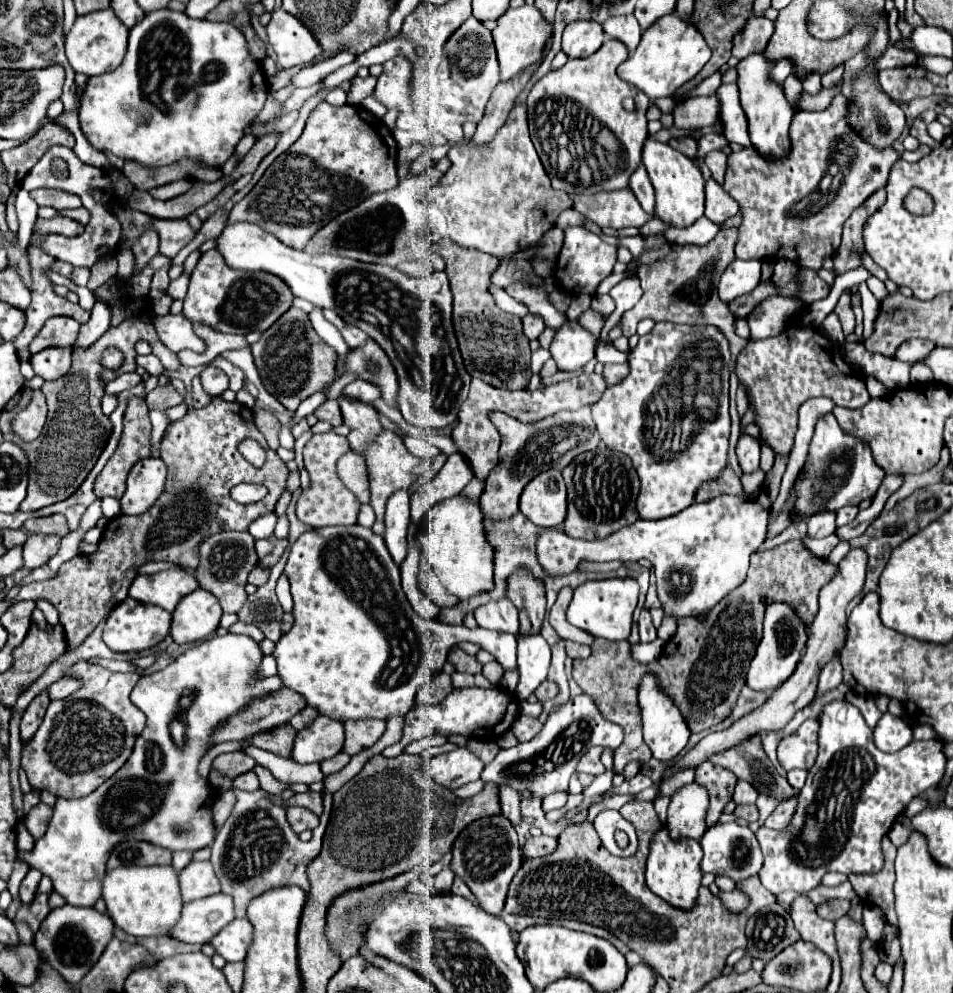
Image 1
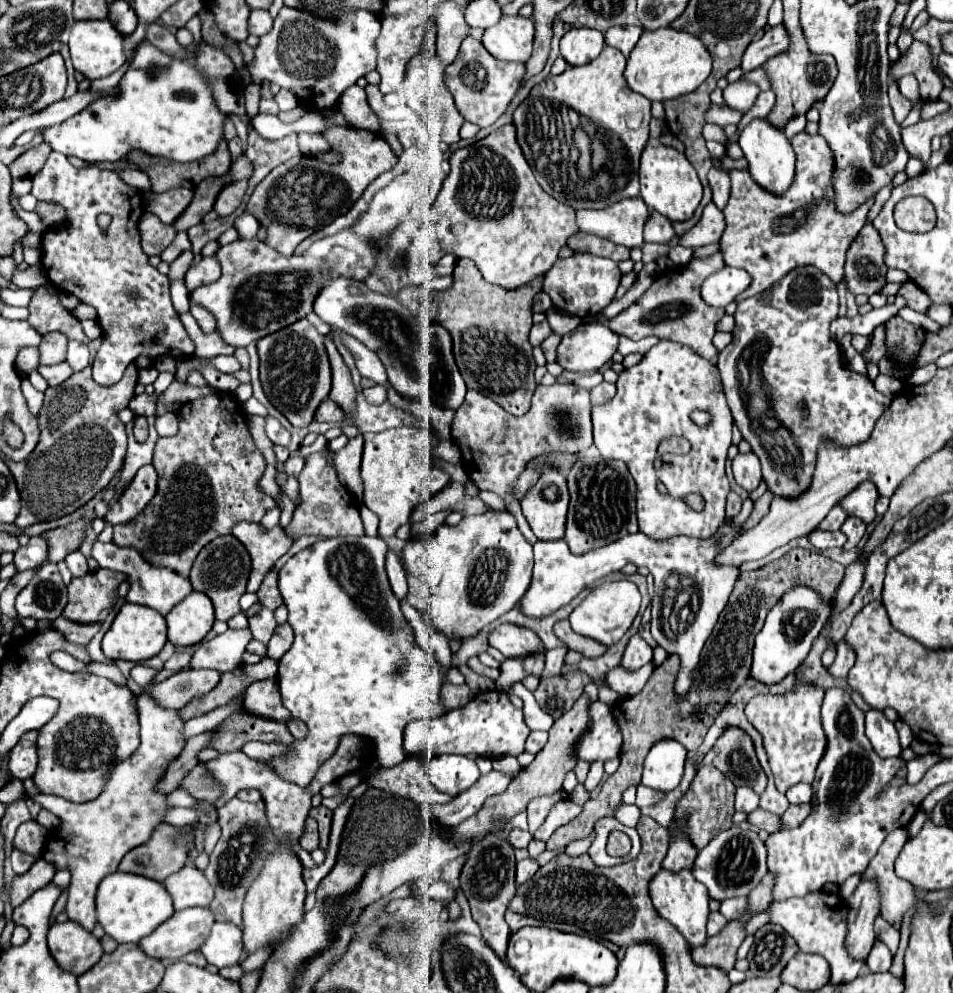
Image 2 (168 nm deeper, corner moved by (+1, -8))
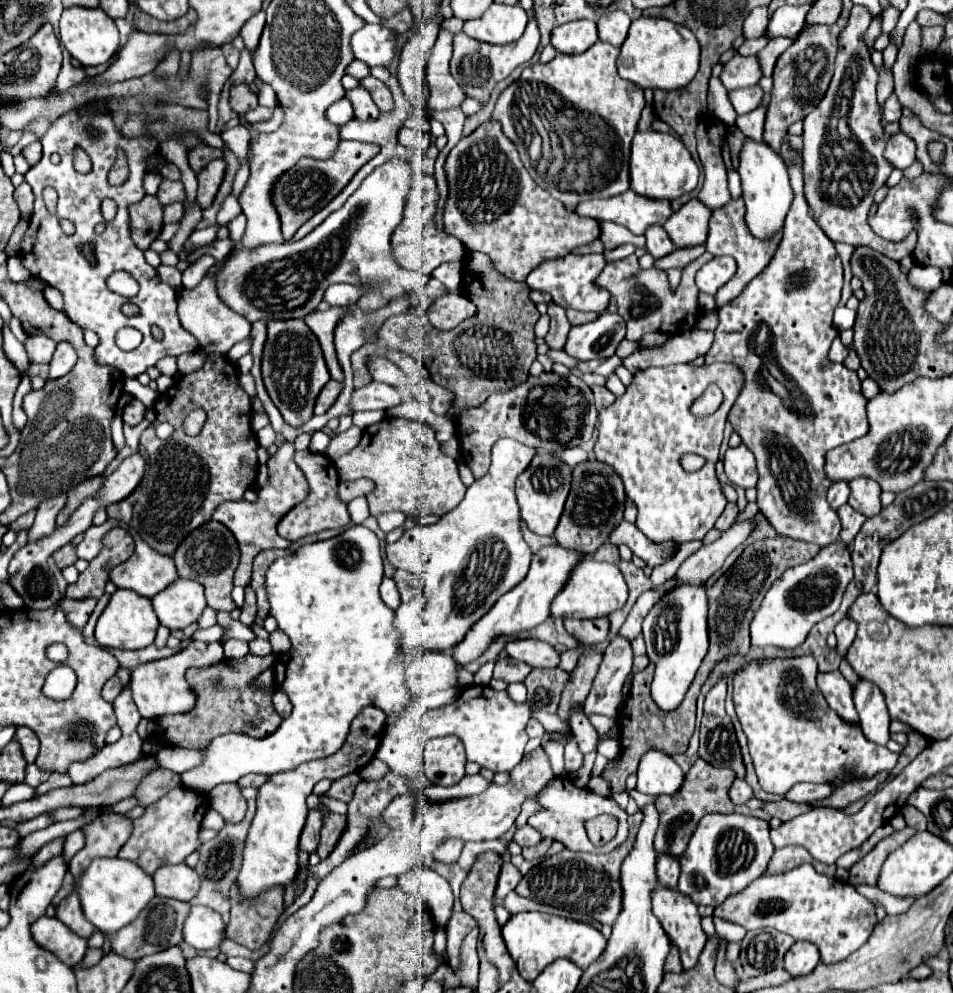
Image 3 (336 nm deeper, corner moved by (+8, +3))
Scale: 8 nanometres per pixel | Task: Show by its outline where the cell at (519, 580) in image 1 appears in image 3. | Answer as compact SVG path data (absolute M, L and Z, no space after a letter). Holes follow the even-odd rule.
M499 659L495 663L495 671L493 671L493 679L505 681L505 683L515 683L515 681L523 681L529 675L531 667L523 665L521 661L507 661L507 659Z

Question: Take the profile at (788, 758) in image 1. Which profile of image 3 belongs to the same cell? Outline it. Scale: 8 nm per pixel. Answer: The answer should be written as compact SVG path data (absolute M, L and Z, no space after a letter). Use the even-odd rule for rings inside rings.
M809 655L789 657L789 659L759 659L747 661L733 675L733 707L741 721L743 733L749 741L749 753L755 765L755 773L765 791L785 795L795 783L833 783L837 779L857 781L871 779L879 771L891 771L897 763L897 753L891 753L887 747L871 743L861 733L861 727L841 719L821 695L817 683L817 661Z

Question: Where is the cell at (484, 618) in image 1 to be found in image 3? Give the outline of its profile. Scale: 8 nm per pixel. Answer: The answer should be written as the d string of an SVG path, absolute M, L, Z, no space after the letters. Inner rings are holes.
M521 639L521 641L511 641L507 643L505 651L515 659L515 661L523 661L531 667L539 667L539 669L551 669L559 665L559 653L537 639Z

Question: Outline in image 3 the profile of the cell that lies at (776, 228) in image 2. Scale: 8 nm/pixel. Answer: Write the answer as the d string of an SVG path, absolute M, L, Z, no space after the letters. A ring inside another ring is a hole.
M731 201L729 205L725 205L725 209L719 209L717 213L711 215L709 221L709 237L705 243L705 249L713 255L731 255L737 261L737 273L735 277L731 277L717 293L715 293L715 309L721 309L723 305L731 303L735 297L739 297L739 293L745 289L745 285L755 279L771 261L775 249L773 245L779 245L779 241L769 241L769 245L761 245L761 241L757 241L755 237L749 237L749 229L745 229L745 203L739 201Z

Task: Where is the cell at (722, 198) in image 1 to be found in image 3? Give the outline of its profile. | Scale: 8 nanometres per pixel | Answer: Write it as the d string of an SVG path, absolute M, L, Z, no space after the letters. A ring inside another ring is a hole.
M691 199L673 213L673 217L663 225L663 229L667 231L669 239L675 243L677 249L703 245L709 217L711 211L705 209L705 205L701 205L697 199Z

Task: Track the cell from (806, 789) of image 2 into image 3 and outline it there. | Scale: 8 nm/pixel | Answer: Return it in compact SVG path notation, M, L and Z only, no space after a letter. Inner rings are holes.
M805 783L805 785L795 785L785 799L789 801L797 801L797 803L813 803L813 801L821 801L827 799L835 793L837 787L833 785L813 785L813 783Z

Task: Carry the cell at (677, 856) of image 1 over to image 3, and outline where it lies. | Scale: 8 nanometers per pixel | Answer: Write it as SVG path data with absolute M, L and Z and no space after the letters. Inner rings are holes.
M659 887L657 893L653 893L653 913L661 921L671 945L679 949L683 969L693 969L707 941L697 905L687 897L681 897L677 889Z

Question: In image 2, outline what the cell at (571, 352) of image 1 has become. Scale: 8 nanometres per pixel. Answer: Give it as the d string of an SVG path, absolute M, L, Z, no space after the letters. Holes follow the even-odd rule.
M600 322L582 324L580 328L562 338L556 362L566 372L596 372L612 360L616 346L618 336L608 326Z

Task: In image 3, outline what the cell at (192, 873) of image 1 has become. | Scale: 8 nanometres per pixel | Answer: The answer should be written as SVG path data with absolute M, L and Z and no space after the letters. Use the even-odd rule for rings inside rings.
M185 863L163 865L153 873L155 893L159 897L171 897L179 901L191 901L199 889L197 873Z

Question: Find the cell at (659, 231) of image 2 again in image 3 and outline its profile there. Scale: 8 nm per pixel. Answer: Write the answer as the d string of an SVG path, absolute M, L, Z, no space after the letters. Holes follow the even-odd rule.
M653 227L653 229L647 229L645 233L645 239L647 239L647 253L651 253L655 259L661 259L661 257L667 257L675 247L673 243L669 241L667 233L663 227Z

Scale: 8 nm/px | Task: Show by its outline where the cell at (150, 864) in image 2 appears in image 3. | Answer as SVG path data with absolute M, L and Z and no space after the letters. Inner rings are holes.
M185 785L171 789L165 797L149 805L139 819L133 821L133 833L119 851L119 857L137 863L147 875L151 875L161 865L167 865L167 861L183 863L185 857L197 851L201 845L199 829L207 809L209 809L209 797L205 793Z

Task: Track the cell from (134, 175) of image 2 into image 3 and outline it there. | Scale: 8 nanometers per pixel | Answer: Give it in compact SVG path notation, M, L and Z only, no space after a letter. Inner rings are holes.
M149 173L147 177L145 177L145 191L149 193L149 195L157 195L157 191L159 191L159 185L161 185L161 175L159 173Z

